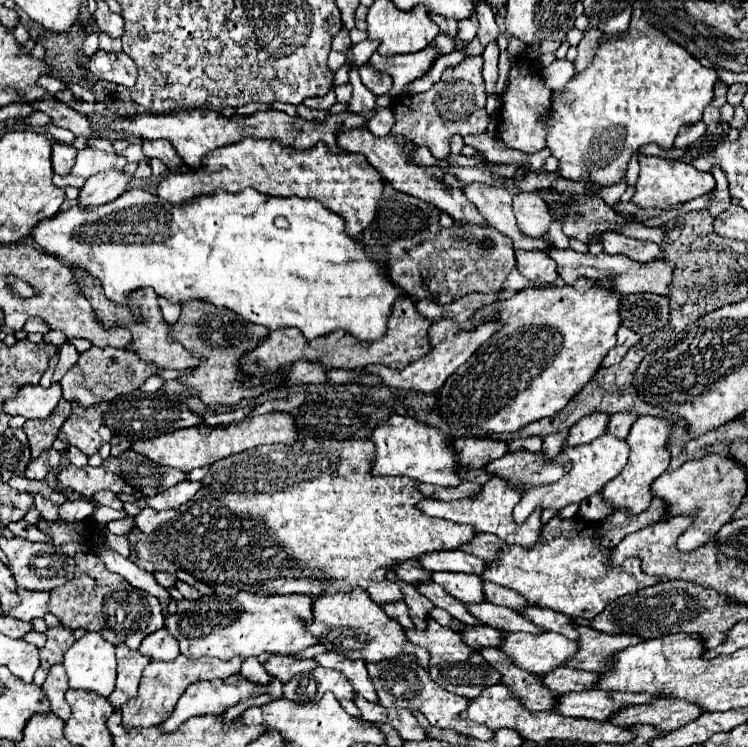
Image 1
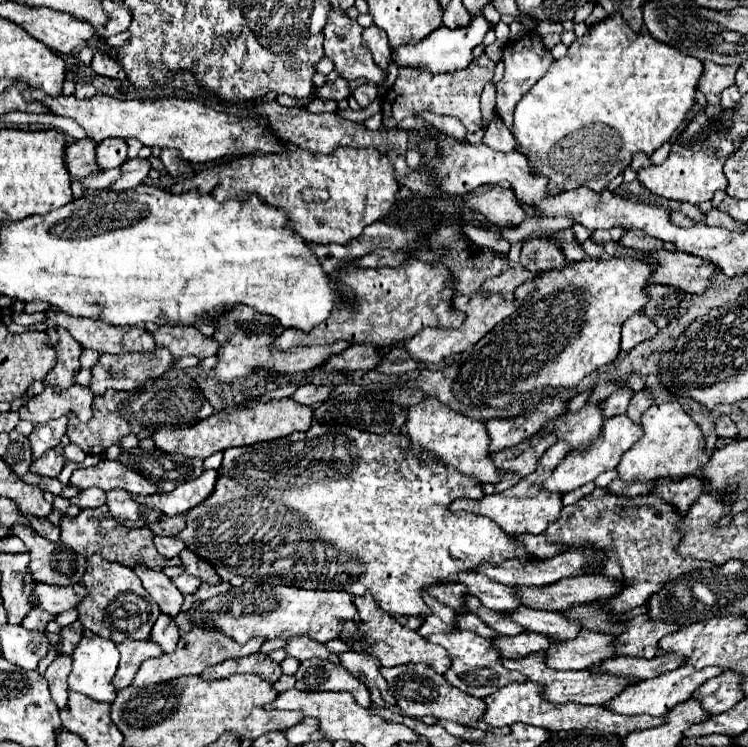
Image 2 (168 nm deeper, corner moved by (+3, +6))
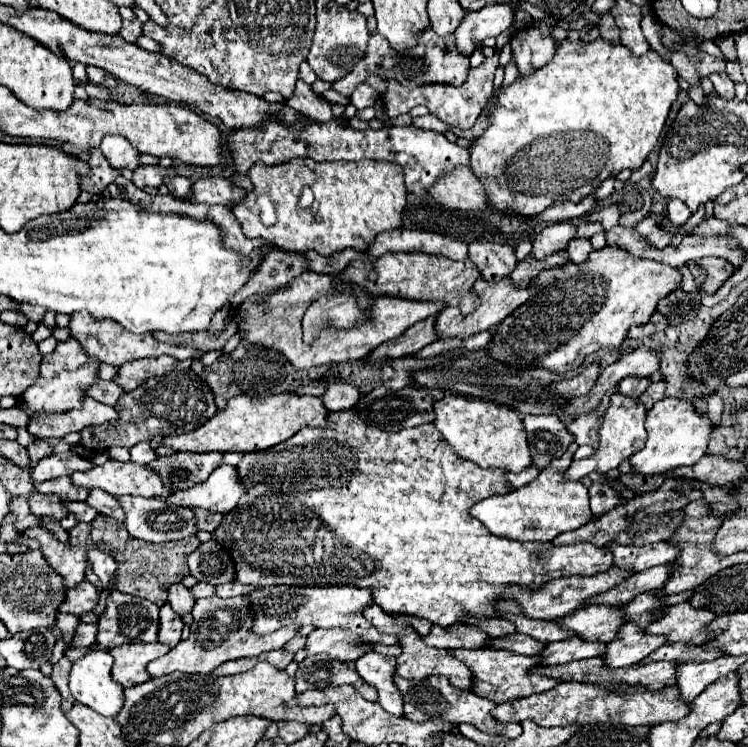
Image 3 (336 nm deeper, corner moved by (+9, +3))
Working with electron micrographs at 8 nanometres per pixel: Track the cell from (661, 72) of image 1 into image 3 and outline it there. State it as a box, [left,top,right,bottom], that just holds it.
[470,39,680,217]

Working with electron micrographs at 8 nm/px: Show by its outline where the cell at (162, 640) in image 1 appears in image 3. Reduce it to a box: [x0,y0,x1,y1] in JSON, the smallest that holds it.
[158,603,184,647]

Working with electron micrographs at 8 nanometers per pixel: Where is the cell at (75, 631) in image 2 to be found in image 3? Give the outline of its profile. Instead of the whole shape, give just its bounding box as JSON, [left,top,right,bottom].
[74,623,96,647]

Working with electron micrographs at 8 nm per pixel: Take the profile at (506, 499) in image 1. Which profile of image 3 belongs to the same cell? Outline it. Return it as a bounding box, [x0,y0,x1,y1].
[470,445,594,541]

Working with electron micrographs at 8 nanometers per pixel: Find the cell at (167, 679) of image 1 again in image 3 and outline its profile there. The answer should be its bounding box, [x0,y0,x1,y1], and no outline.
[148,597,300,677]

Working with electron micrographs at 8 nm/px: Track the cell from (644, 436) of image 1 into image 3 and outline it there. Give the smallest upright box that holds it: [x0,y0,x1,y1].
[630,397,712,475]

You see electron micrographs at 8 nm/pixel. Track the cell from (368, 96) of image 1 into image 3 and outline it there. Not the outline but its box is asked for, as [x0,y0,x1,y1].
[350,83,380,109]

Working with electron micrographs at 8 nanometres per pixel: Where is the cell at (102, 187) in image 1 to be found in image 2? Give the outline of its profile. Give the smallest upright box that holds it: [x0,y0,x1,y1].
[108,158,150,190]

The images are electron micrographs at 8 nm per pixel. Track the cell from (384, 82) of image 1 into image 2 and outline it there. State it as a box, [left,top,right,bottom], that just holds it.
[324,10,386,86]

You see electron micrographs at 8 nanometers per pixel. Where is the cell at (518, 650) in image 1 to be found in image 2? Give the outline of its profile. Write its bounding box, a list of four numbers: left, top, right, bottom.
[544,630,614,670]

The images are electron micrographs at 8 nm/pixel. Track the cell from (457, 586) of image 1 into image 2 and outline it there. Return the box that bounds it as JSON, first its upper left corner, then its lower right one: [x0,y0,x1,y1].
[458,572,520,612]

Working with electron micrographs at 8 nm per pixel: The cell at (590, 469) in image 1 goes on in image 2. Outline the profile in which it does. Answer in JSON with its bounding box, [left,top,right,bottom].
[544,414,642,492]

